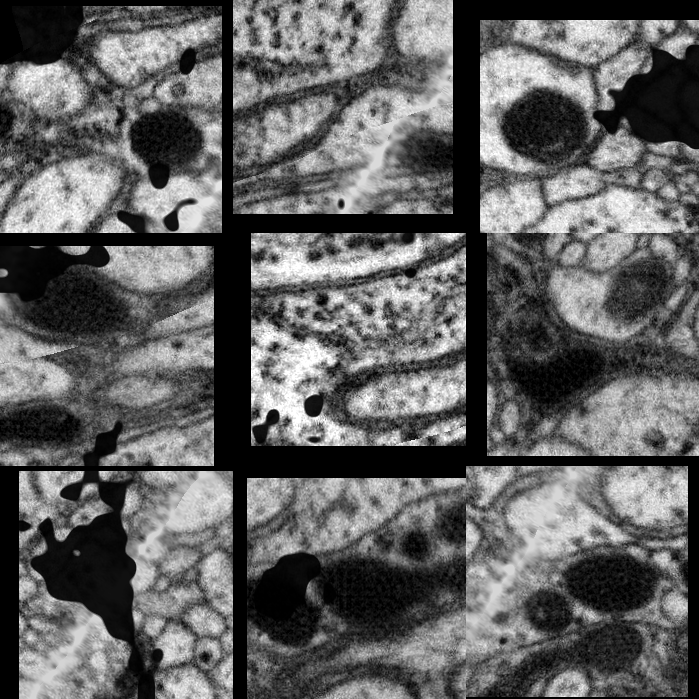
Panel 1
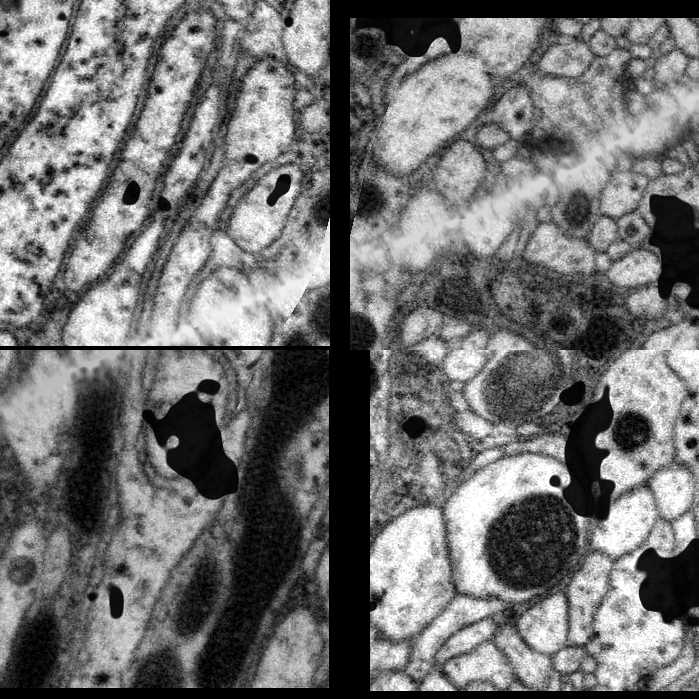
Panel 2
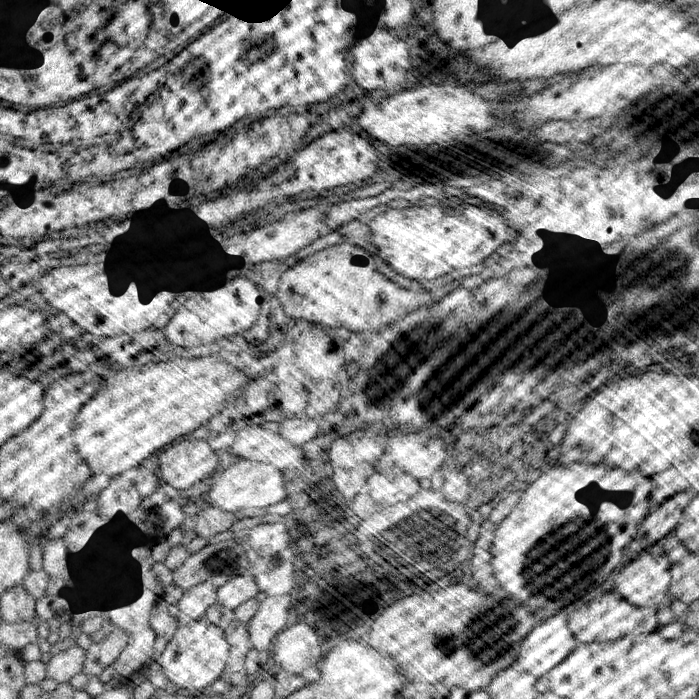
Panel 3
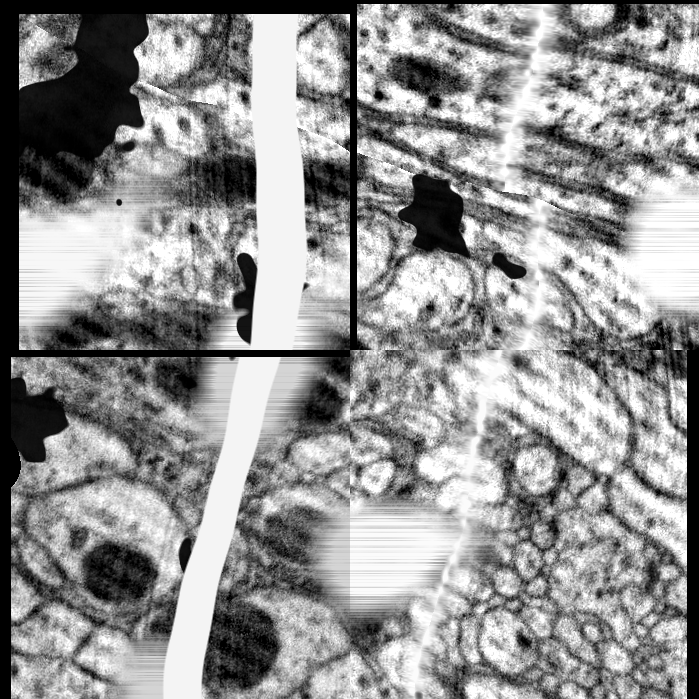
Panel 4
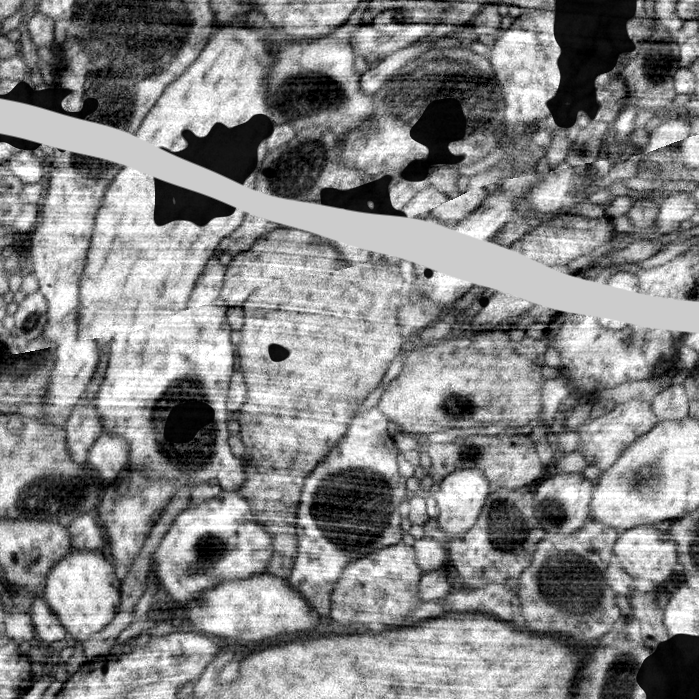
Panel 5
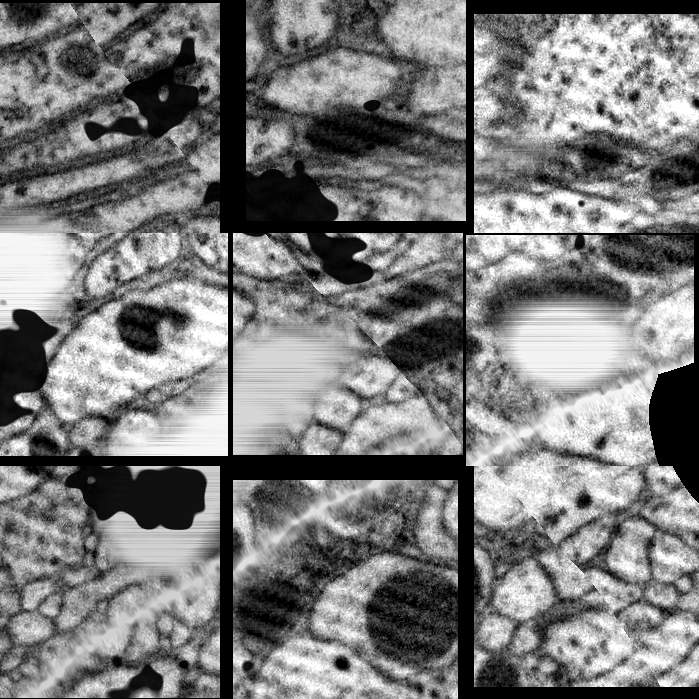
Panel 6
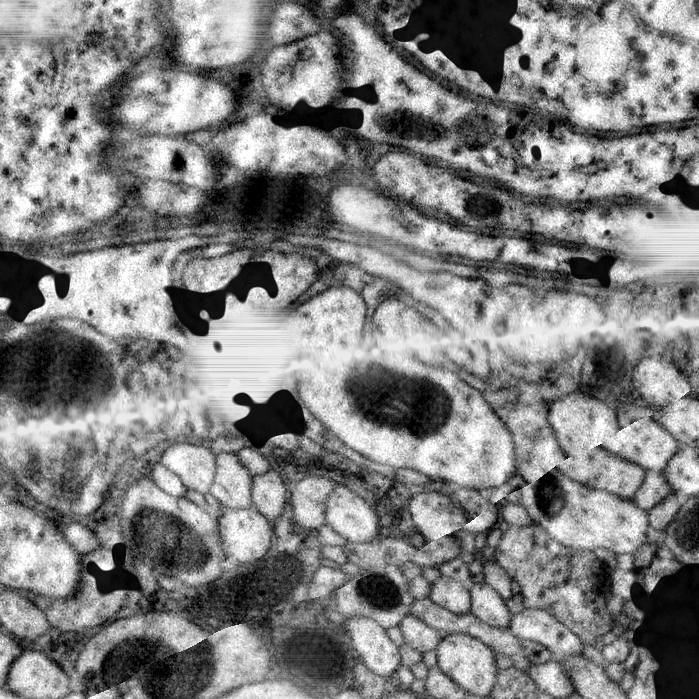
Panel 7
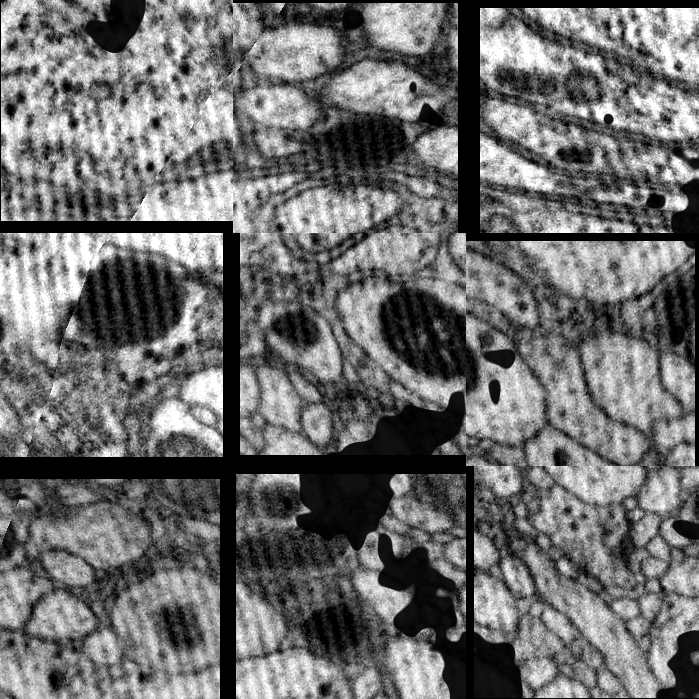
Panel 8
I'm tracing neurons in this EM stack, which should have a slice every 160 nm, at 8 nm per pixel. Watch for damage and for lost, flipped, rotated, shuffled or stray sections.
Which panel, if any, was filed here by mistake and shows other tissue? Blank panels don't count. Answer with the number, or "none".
5

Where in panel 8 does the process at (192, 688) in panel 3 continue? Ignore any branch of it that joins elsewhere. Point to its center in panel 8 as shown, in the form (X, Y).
(490, 603)

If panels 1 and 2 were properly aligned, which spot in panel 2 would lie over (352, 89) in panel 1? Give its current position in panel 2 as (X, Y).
(63, 314)

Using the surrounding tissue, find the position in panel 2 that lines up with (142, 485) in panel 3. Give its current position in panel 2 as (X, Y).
(489, 143)

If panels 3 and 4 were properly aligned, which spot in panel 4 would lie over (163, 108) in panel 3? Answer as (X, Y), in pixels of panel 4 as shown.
(540, 94)

